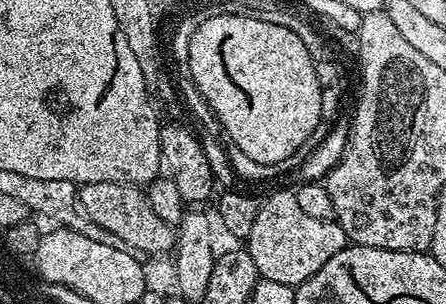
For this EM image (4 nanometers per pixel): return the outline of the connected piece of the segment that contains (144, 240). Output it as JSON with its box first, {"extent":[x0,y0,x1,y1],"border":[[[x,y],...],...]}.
{"extent":[79,182,177,253],"border":[[[94,182],[79,185],[79,204],[85,214],[94,222],[108,230],[110,234],[118,234],[119,238],[130,244],[133,251],[171,253],[176,247],[177,233],[173,225],[167,224],[154,214],[147,195],[139,187],[114,182]]]}

